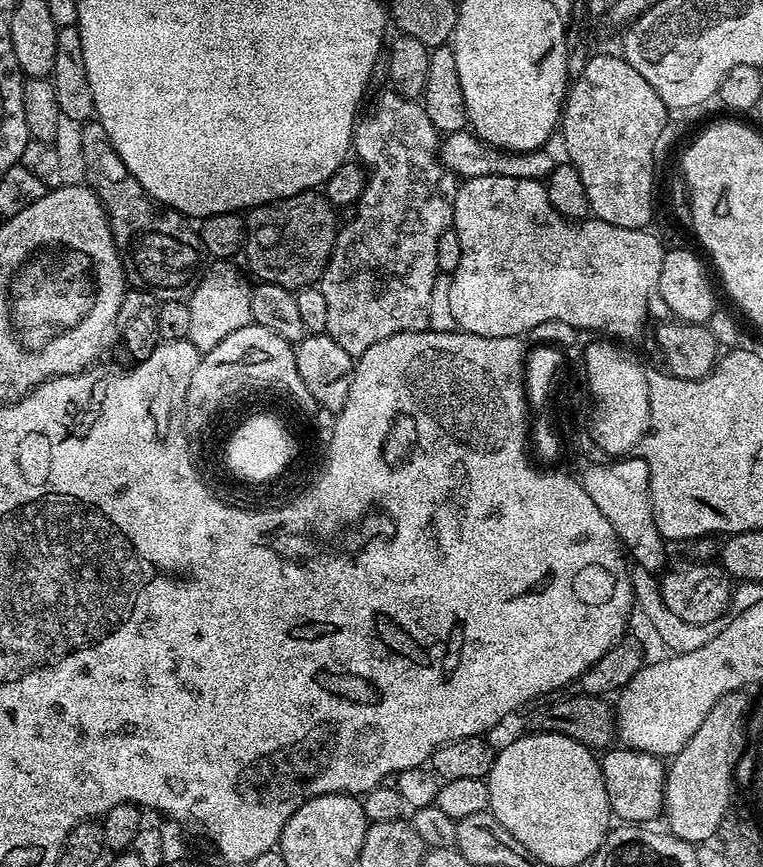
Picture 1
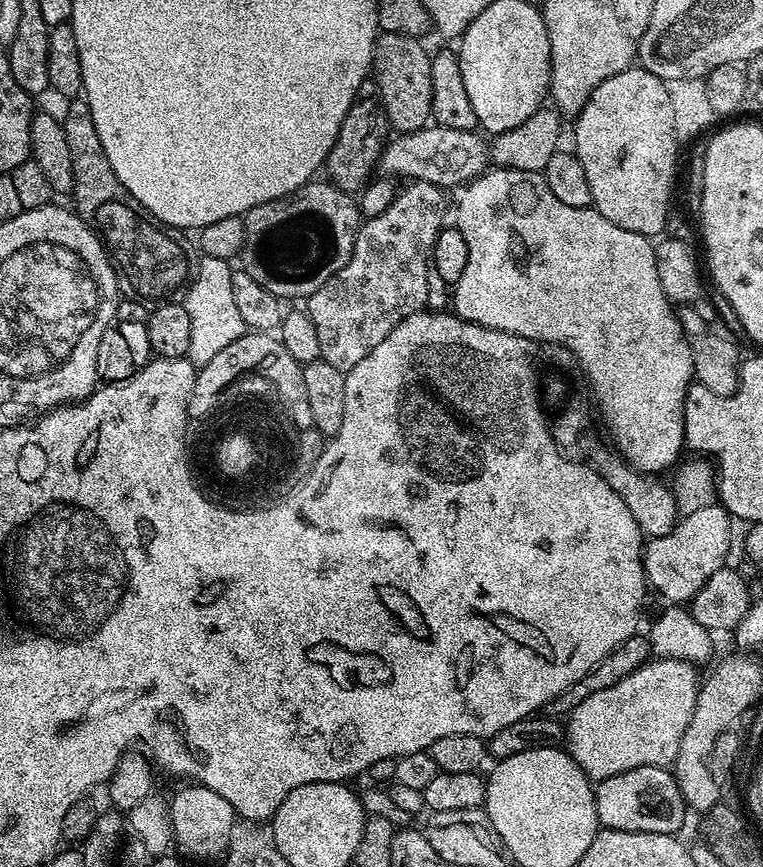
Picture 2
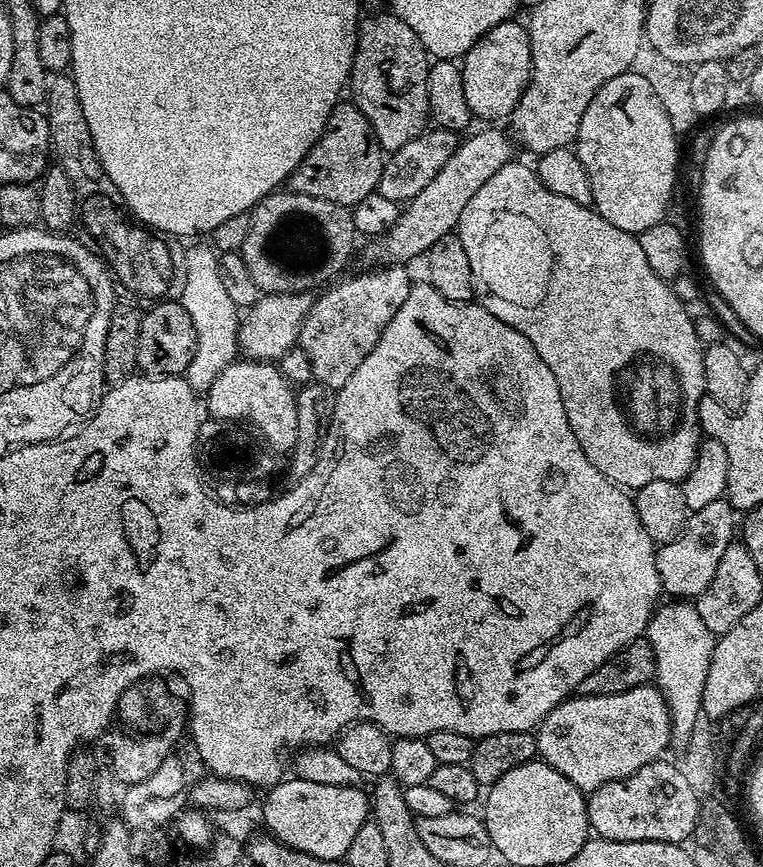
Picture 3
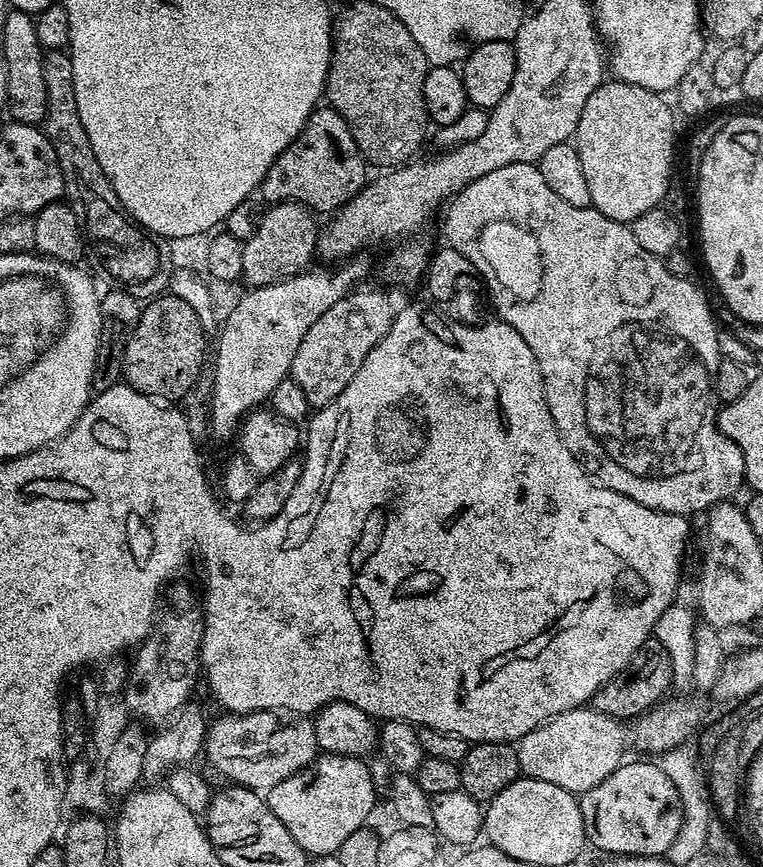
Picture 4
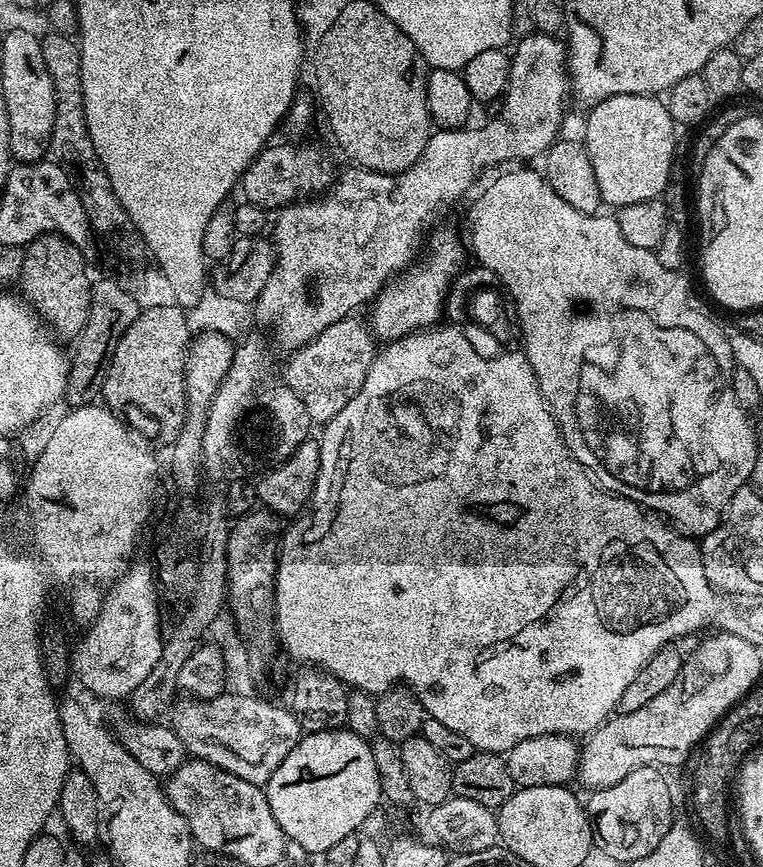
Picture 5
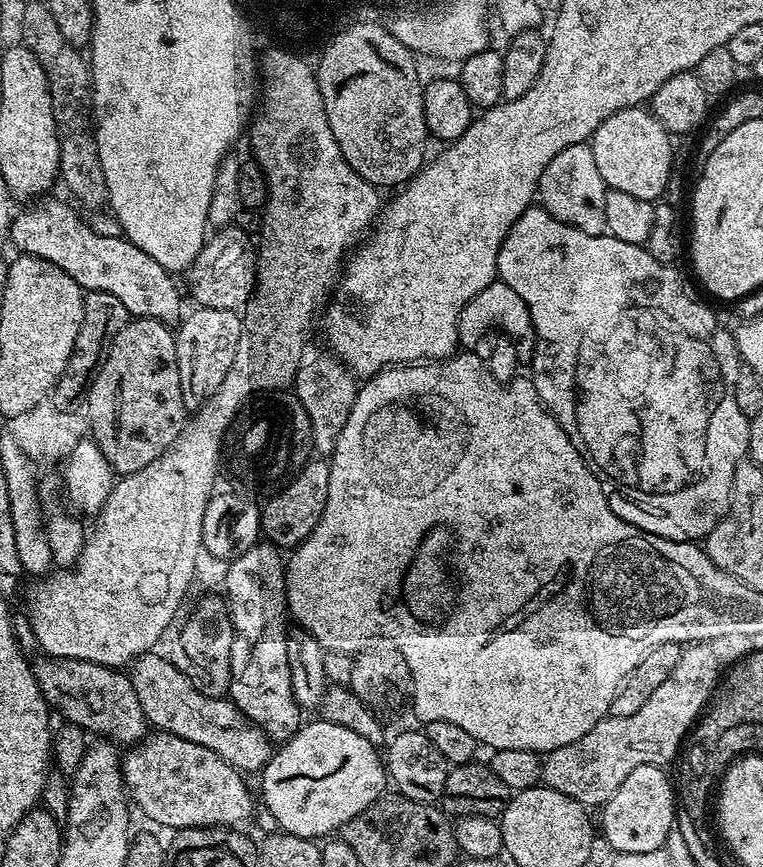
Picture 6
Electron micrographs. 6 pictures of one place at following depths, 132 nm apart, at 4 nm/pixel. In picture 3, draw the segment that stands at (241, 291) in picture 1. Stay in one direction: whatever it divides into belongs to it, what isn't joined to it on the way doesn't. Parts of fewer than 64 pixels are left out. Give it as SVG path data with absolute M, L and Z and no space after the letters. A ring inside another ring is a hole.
M196 244L185 250L184 260L182 256L182 294L178 298L186 314L190 314L190 322L194 322L196 349L194 358L190 358L186 379L198 394L208 393L218 374L222 374L222 370L226 370L226 366L237 359L237 340L242 317L222 286L220 256L215 247L205 244Z

